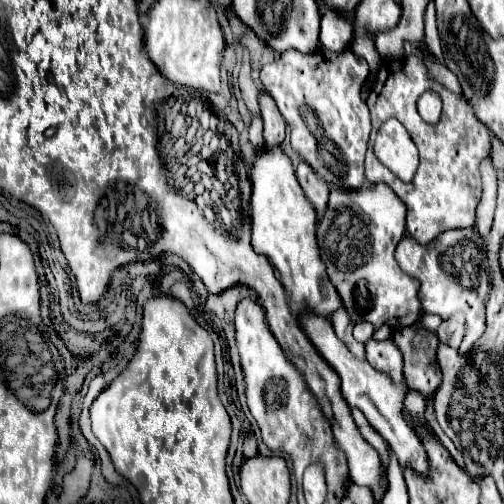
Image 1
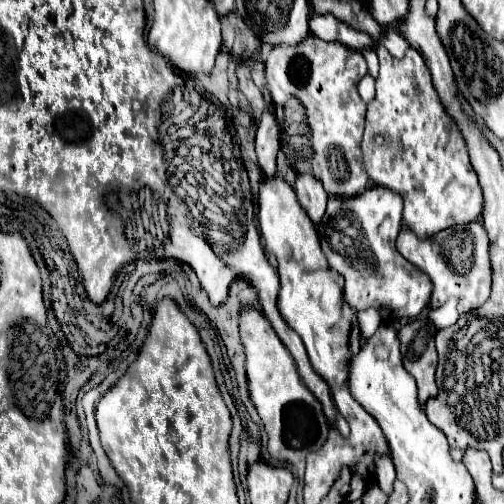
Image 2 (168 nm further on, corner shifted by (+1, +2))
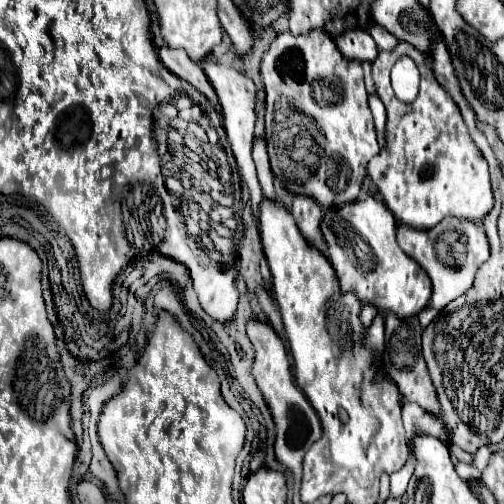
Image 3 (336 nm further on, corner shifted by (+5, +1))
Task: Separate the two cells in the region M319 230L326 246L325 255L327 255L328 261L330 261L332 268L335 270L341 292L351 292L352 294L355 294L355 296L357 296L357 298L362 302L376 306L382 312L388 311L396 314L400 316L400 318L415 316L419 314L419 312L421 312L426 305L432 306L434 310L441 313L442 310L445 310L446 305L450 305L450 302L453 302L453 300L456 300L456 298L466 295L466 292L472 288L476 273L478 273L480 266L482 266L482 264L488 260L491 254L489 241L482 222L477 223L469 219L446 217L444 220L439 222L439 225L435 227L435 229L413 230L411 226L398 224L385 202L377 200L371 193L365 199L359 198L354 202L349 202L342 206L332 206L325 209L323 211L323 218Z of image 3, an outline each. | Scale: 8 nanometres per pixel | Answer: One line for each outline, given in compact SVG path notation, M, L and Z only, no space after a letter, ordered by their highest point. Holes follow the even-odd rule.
M370 193L365 199L325 209L319 230L342 293L351 292L382 312L408 318L429 305L432 283L425 270L398 246L397 225L385 202Z
M446 217L435 229L413 230L411 226L398 224L396 228L398 246L408 257L422 267L432 283L429 305L441 313L446 305L466 295L474 285L476 273L491 254L482 222L469 219Z

